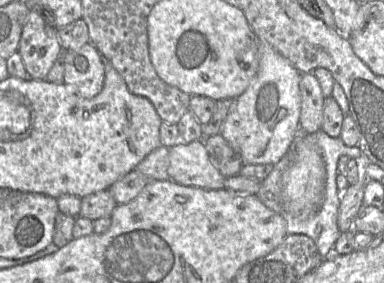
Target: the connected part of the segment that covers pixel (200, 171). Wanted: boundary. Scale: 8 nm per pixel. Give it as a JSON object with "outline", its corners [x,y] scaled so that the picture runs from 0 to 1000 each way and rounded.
{"outline":[[[531,491],[477,502],[440,523],[440,629],[482,657],[583,664],[586,625],[552,576]]]}

